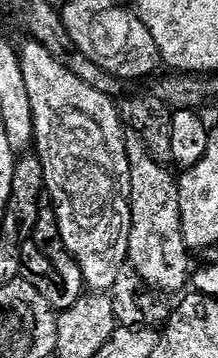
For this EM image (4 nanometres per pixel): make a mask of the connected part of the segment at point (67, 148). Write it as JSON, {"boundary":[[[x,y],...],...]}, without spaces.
{"boundary":[[[34,41],[24,42],[24,47],[18,48],[19,60],[21,61],[21,73],[25,75],[25,90],[29,93],[29,105],[33,105],[33,125],[35,126],[35,141],[33,144],[34,154],[41,161],[41,169],[45,173],[45,191],[49,196],[49,202],[55,208],[55,216],[61,229],[61,237],[65,241],[65,249],[77,261],[77,265],[83,274],[83,282],[92,292],[110,292],[113,281],[117,281],[117,273],[128,262],[127,250],[129,249],[129,233],[131,232],[131,178],[129,177],[129,157],[127,156],[127,141],[125,138],[125,123],[121,118],[121,111],[115,108],[116,100],[105,93],[97,93],[81,77],[69,73],[65,65],[58,63],[41,44]]]}

